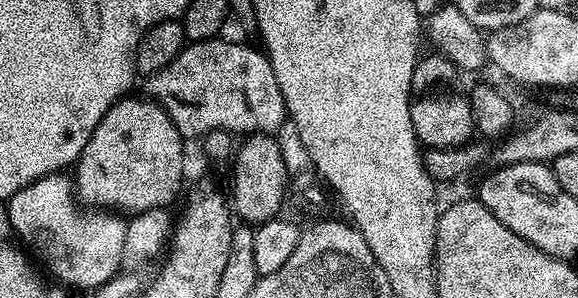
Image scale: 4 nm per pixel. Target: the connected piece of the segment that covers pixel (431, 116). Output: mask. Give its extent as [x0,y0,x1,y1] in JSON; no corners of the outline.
[411,52,475,148]

